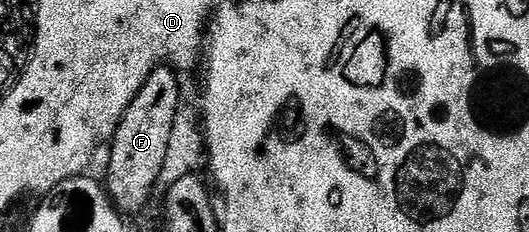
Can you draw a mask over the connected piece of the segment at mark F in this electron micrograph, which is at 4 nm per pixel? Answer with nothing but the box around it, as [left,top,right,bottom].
[104,66,184,214]

